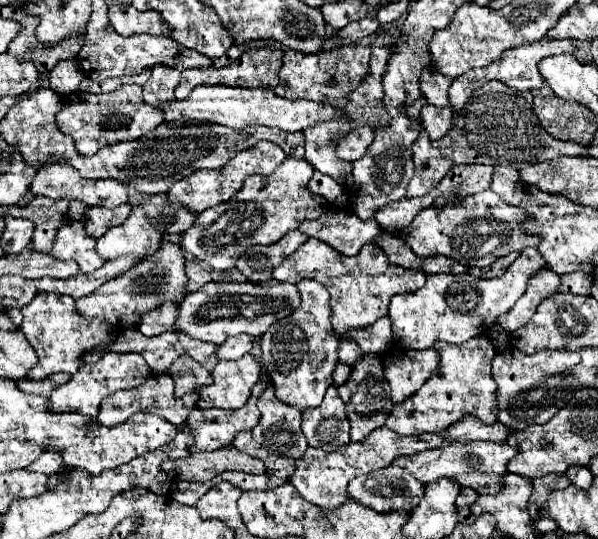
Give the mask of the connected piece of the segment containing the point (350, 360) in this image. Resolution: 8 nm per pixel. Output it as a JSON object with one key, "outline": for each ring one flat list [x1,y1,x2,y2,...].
{"outline":[[342,339,338,353,340,353,340,361,348,363,348,365,354,365,354,363,358,363,362,359,362,351,358,349,358,345,354,341,344,341]]}

